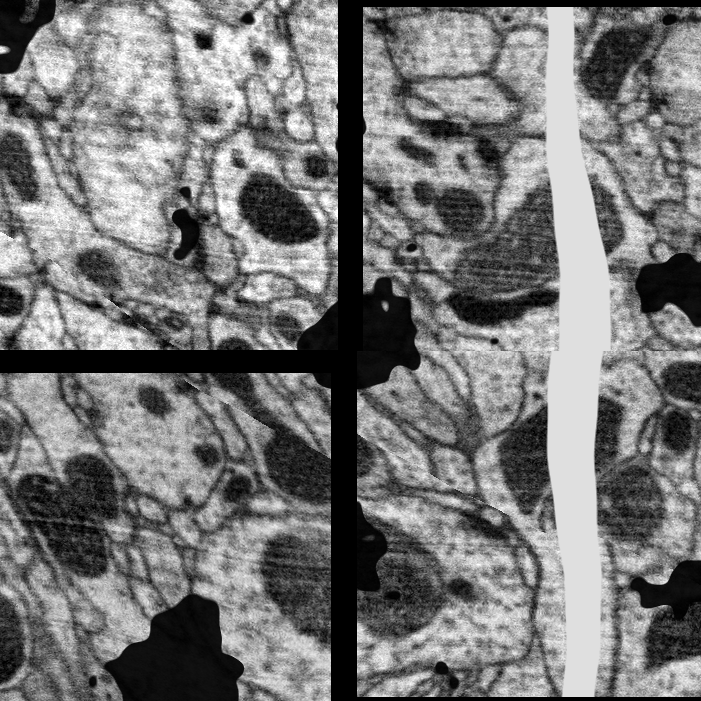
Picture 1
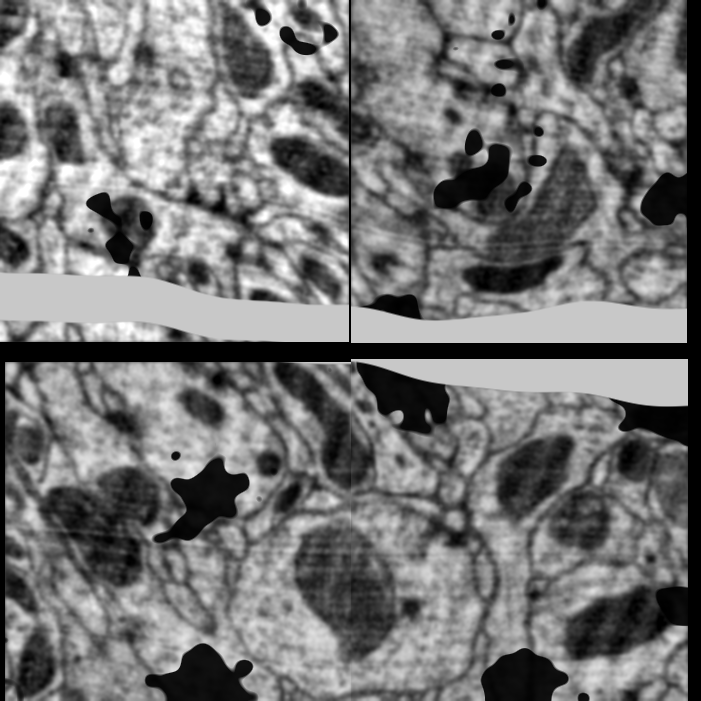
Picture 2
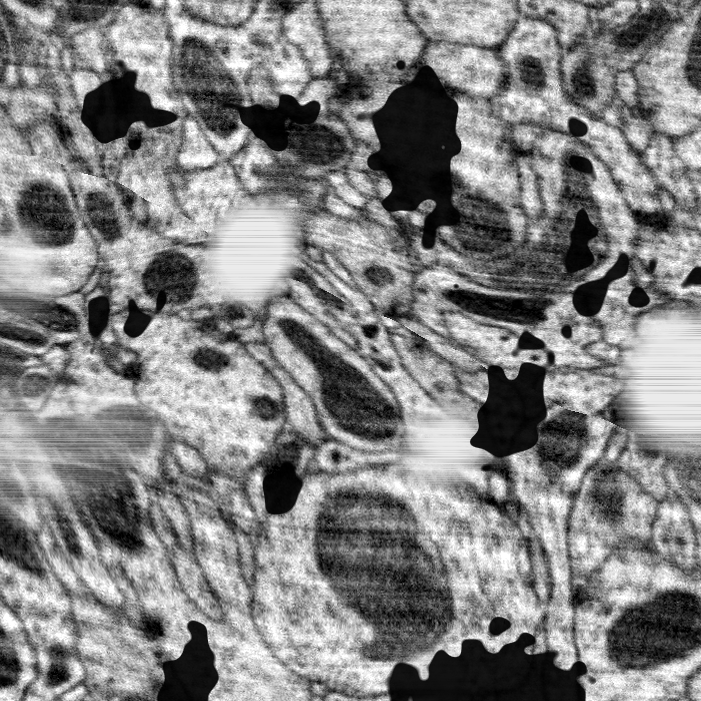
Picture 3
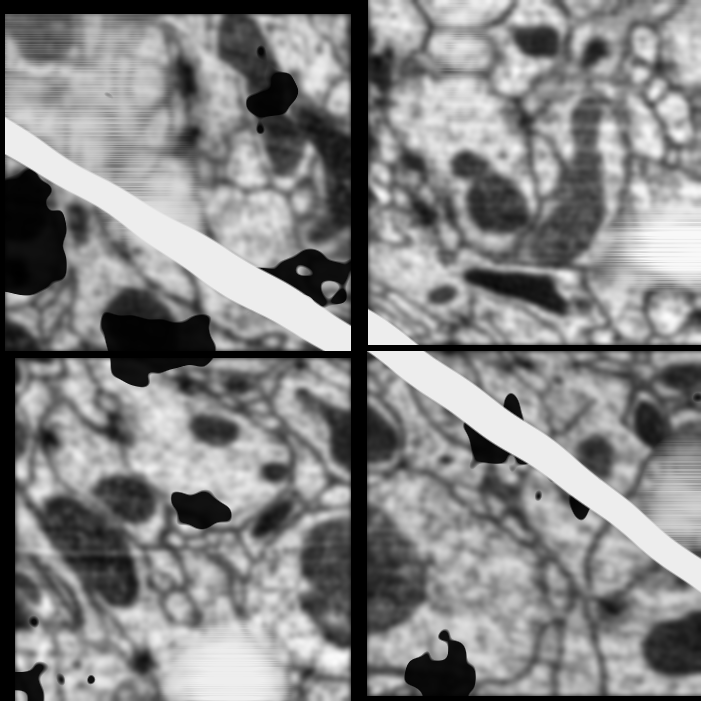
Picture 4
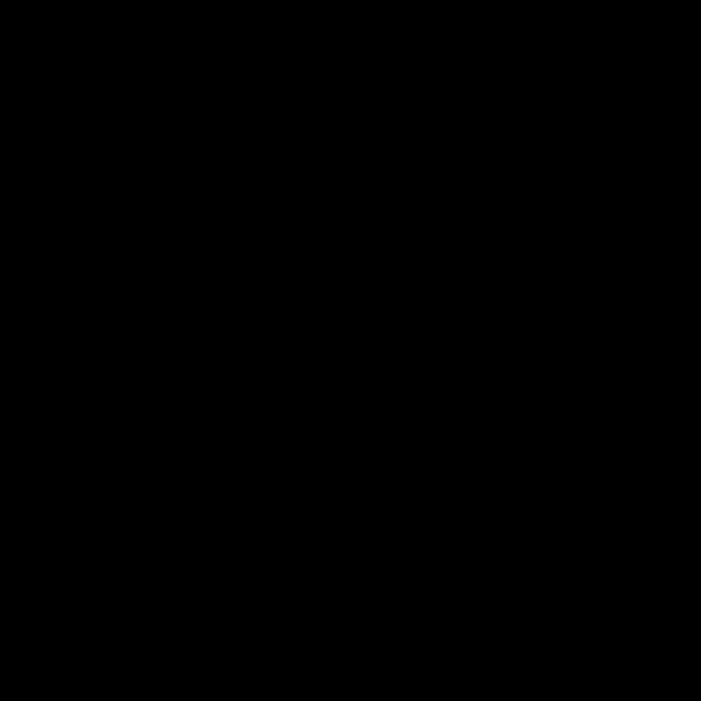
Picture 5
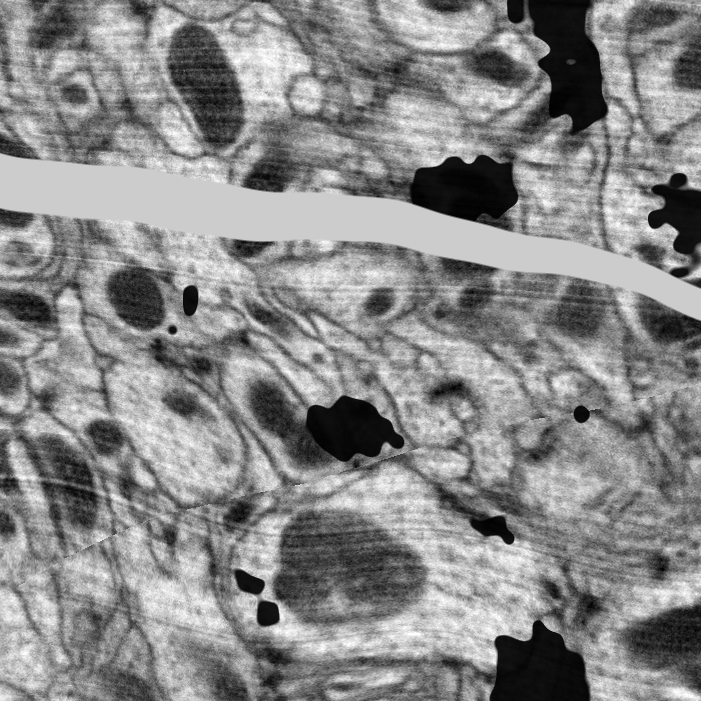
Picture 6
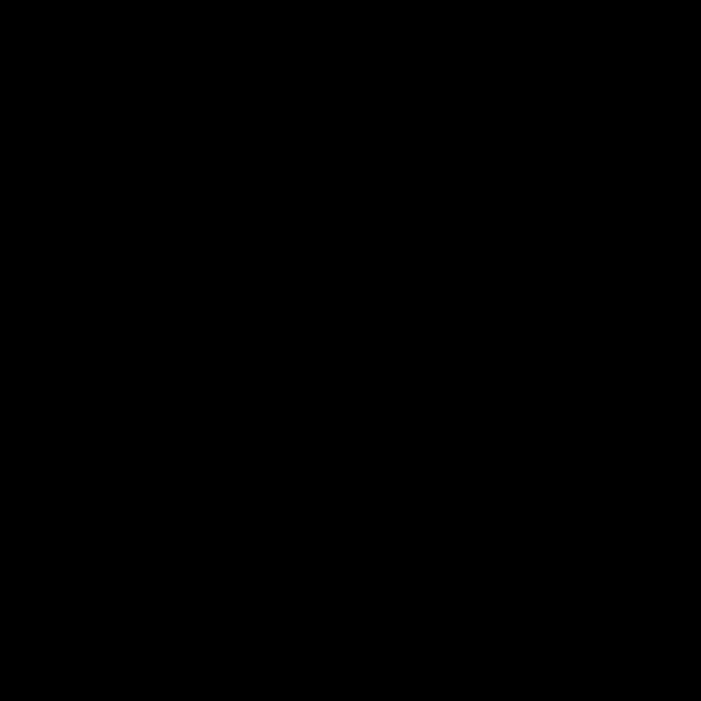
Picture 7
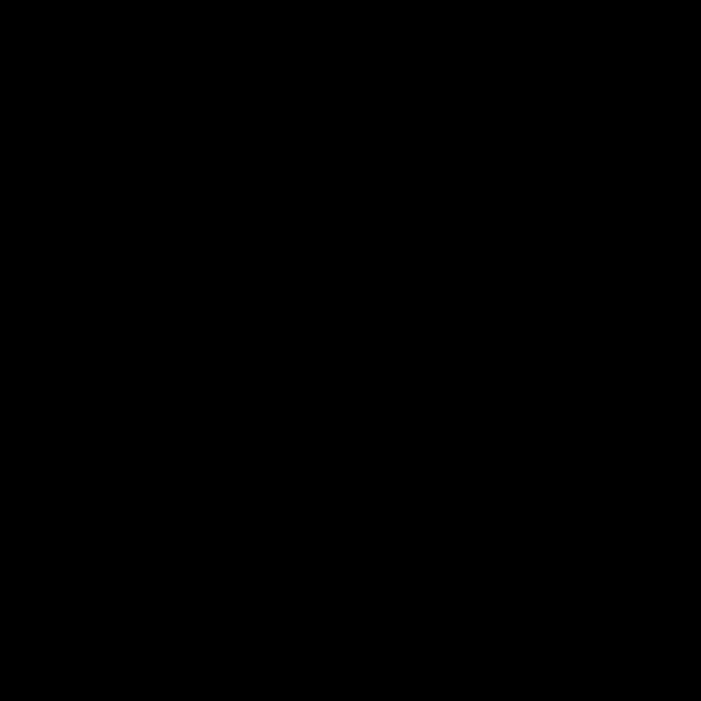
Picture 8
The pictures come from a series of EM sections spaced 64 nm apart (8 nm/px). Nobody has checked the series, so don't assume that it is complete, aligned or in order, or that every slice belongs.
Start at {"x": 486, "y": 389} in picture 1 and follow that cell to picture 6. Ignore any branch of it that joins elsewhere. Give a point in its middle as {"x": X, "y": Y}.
{"x": 497, "y": 390}

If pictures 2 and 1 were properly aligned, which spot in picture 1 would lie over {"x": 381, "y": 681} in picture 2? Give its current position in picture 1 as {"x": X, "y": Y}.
{"x": 428, "y": 658}

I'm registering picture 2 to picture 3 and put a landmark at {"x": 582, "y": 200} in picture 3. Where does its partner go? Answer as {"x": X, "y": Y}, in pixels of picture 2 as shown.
{"x": 572, "y": 165}

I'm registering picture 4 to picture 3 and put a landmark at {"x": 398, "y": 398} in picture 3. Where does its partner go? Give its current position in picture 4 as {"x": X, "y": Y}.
{"x": 404, "y": 426}

